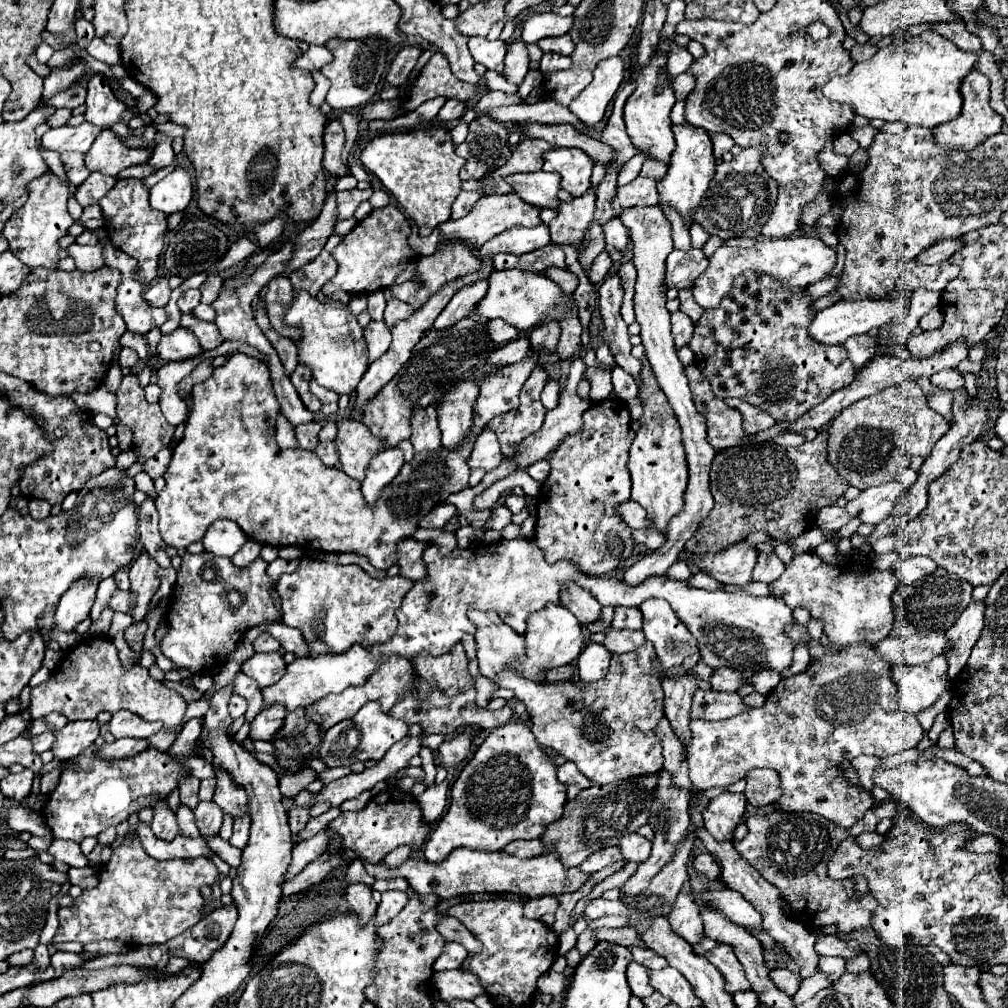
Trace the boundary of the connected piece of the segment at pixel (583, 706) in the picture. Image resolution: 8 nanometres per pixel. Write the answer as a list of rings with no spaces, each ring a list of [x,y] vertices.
[[[471,609],[467,617],[471,617],[477,629],[475,645],[479,671],[495,685],[511,689],[515,697],[525,703],[533,721],[531,731],[541,747],[557,751],[567,761],[575,763],[587,779],[601,785],[639,775],[655,775],[663,769],[661,743],[653,733],[663,717],[663,689],[651,665],[655,651],[649,641],[643,643],[639,651],[613,655],[609,673],[597,683],[583,683],[579,679],[569,679],[565,683],[531,683],[507,671],[507,663],[523,655],[523,637],[495,613]]]

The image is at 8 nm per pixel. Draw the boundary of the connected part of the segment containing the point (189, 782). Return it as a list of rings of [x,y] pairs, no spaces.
[[[187,777],[183,779],[183,783],[179,785],[179,797],[181,797],[181,803],[187,805],[189,809],[195,809],[199,799],[197,799],[197,789],[199,789],[199,779],[195,777]]]

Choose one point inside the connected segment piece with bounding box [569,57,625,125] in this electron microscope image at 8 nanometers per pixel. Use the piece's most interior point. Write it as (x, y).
(589, 106)

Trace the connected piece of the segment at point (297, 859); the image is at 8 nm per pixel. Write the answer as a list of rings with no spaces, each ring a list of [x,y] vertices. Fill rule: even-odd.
[[[321,831],[321,833],[317,833],[315,837],[311,837],[311,839],[299,843],[299,845],[295,845],[295,849],[293,849],[293,863],[291,863],[285,879],[291,879],[291,877],[297,875],[305,865],[309,865],[311,861],[315,861],[319,855],[323,855],[323,851],[327,849],[327,843],[329,843],[329,841],[327,841],[327,833]]]

